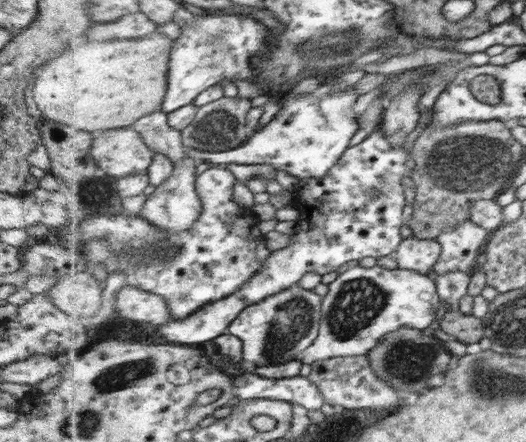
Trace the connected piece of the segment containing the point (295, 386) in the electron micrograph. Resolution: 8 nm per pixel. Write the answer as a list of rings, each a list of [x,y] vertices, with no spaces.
[[[255,372],[234,378],[234,390],[241,401],[256,398],[284,400],[305,410],[319,410],[326,403],[324,394],[309,376],[267,378]]]

